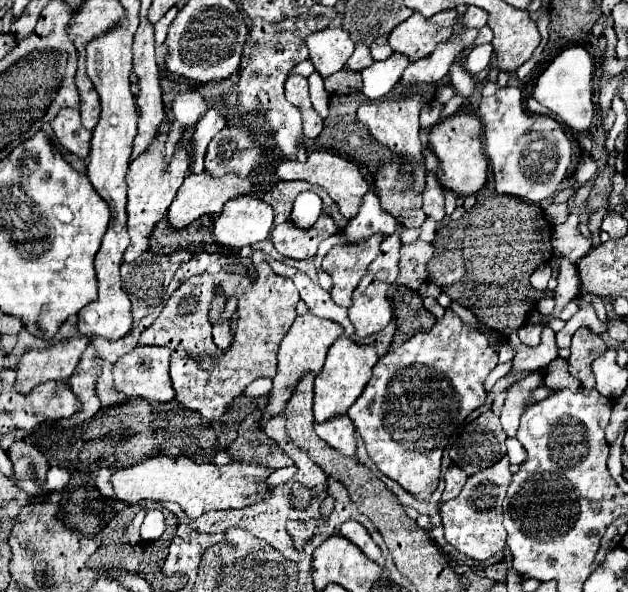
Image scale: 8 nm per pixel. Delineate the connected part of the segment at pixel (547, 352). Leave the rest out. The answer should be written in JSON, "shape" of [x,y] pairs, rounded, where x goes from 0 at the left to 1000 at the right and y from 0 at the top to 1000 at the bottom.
{"shape":[[[874,552],[865,556],[865,569],[855,586],[836,586],[820,563],[811,569],[811,583],[823,593],[809,630],[811,635],[836,627],[836,623],[842,623],[842,628],[852,627],[852,623],[868,623],[881,610],[881,603],[887,603],[884,566]]]}

